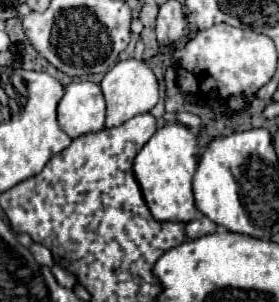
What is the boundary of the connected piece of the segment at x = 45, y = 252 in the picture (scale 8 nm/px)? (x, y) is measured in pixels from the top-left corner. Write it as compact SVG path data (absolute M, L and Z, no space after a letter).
M32 244L32 246L30 246L30 252L34 254L34 258L36 258L38 264L42 264L42 266L50 266L50 268L54 266L54 260L52 260L50 250L44 248L42 244Z

